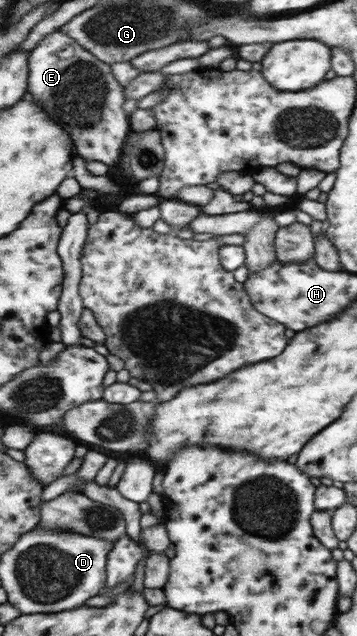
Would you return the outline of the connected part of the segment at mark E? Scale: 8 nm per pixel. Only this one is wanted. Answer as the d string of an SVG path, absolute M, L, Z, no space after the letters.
M59 30L48 34L30 52L29 92L45 110L63 122L71 132L79 154L87 160L119 166L125 140L131 136L129 115L125 114L125 89L111 72L110 64L97 58L71 35Z

